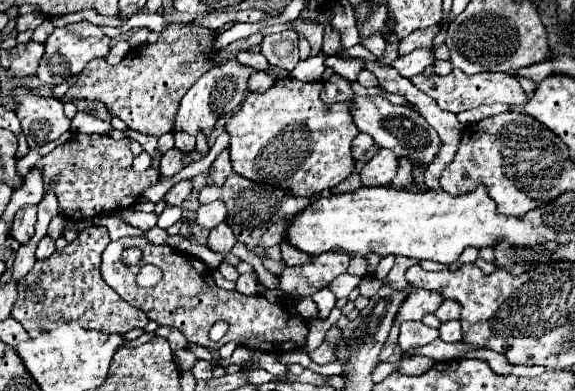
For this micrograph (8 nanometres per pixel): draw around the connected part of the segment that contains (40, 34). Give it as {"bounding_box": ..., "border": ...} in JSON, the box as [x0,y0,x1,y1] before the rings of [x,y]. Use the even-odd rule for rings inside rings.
{"bounding_box":[32,18,54,43],"border":[[[47,18],[39,27],[33,31],[32,40],[44,43],[53,30],[54,26],[51,20]]]}

